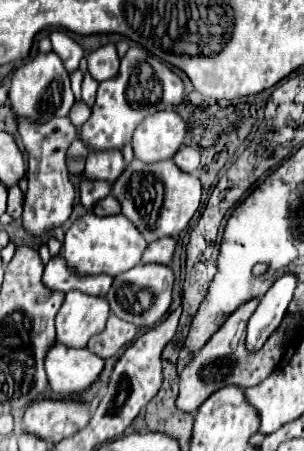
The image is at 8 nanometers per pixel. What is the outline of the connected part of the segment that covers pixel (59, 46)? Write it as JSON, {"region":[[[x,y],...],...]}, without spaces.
{"region":[[[50,31],[50,41],[52,41],[52,49],[60,55],[60,59],[64,61],[68,71],[74,71],[80,63],[80,59],[84,57],[82,47],[66,33],[66,31]]]}

